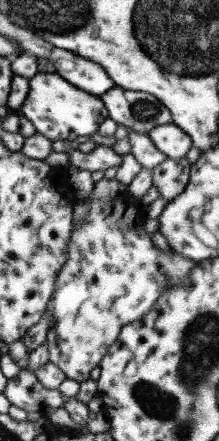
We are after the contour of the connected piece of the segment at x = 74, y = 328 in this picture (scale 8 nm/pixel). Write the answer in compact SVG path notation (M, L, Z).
M93 190L84 199L88 203L88 213L82 221L70 221L70 239L66 243L66 262L62 265L57 279L53 283L53 294L46 303L44 313L49 316L49 327L46 333L48 361L57 366L65 378L84 382L88 373L99 365L106 349L117 339L118 331L130 322L140 320L152 311L154 301L170 287L181 283L197 263L182 257L168 248L161 252L152 245L150 234L142 229L146 222L145 208L137 201L132 201L127 190L119 195L98 200L93 199Z

